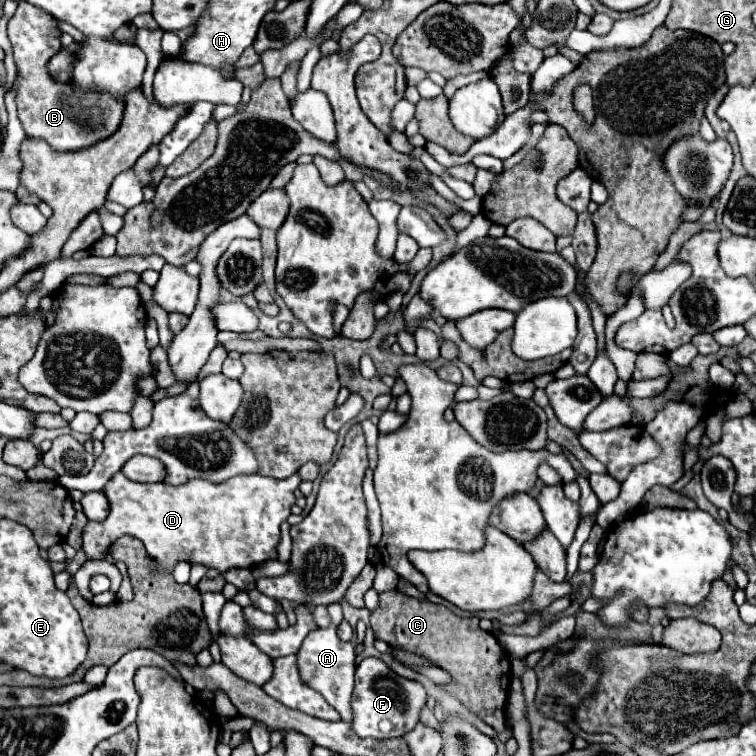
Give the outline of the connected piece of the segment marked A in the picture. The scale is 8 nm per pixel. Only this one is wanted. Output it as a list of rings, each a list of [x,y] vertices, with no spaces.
[[[331,604],[329,608],[331,624],[327,628],[313,630],[305,642],[301,644],[301,650],[297,652],[297,666],[303,682],[323,694],[323,698],[335,706],[335,710],[341,714],[345,722],[349,722],[349,696],[353,692],[353,672],[355,672],[355,660],[353,660],[353,644],[341,642],[337,636],[337,626],[343,620],[341,604]]]

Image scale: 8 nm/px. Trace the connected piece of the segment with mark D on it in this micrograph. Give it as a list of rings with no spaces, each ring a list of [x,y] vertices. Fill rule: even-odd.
[[[117,472],[105,484],[103,494],[109,500],[109,518],[102,522],[88,521],[83,528],[83,552],[87,560],[101,560],[107,556],[109,546],[121,538],[123,534],[131,534],[145,544],[149,558],[155,562],[155,572],[171,574],[179,562],[201,564],[207,568],[215,568],[221,574],[233,568],[251,568],[267,560],[277,560],[277,544],[281,540],[279,526],[291,516],[291,506],[295,504],[295,490],[299,488],[301,478],[293,474],[285,480],[267,478],[259,474],[249,476],[233,476],[227,482],[213,484],[209,480],[189,480],[179,486],[169,486],[165,482],[159,484],[141,484],[131,482],[125,474]]]

